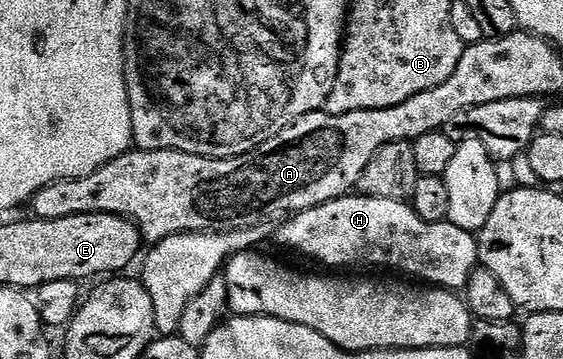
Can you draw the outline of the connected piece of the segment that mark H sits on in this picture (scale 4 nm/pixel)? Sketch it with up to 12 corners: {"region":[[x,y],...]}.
{"region":[[351,193],[297,212],[279,245],[458,293],[478,241],[409,202]]}

